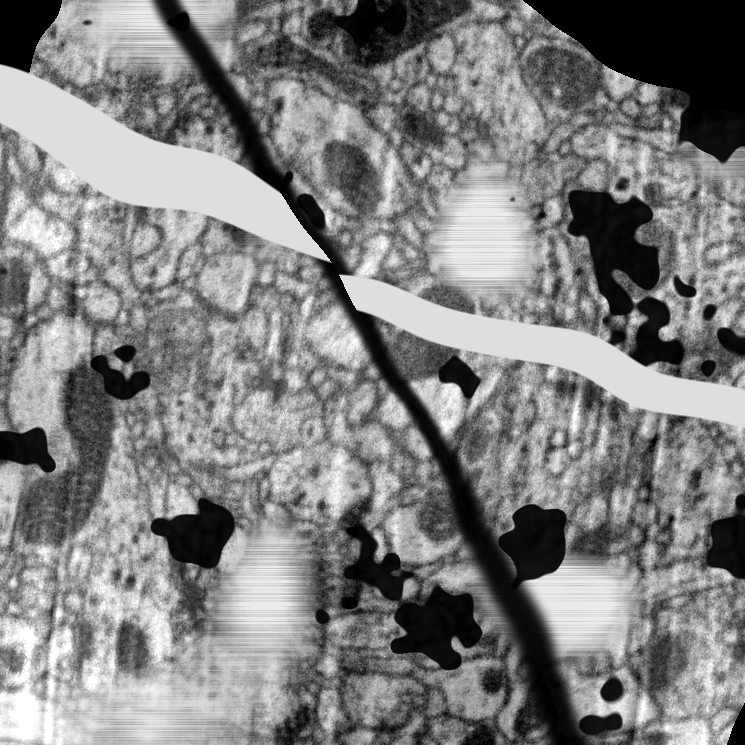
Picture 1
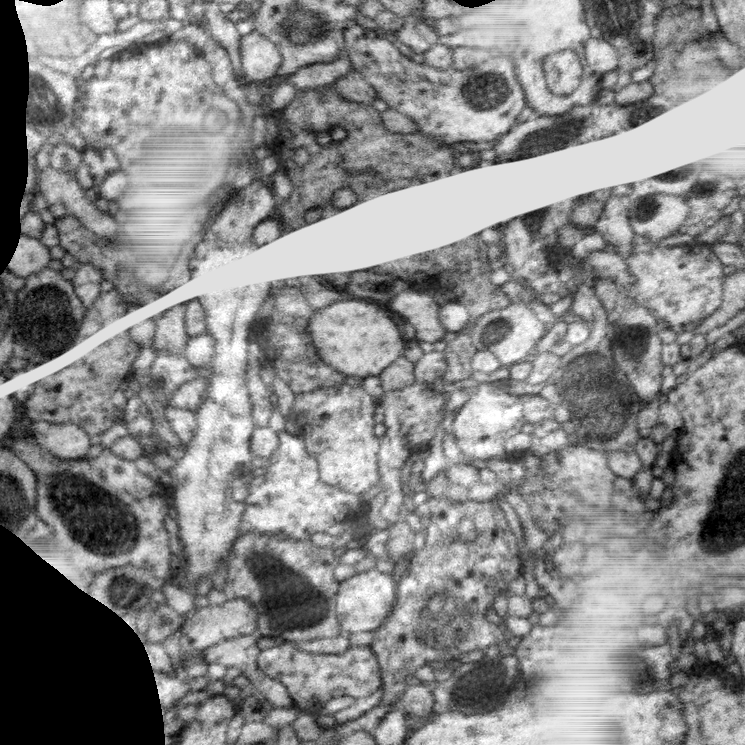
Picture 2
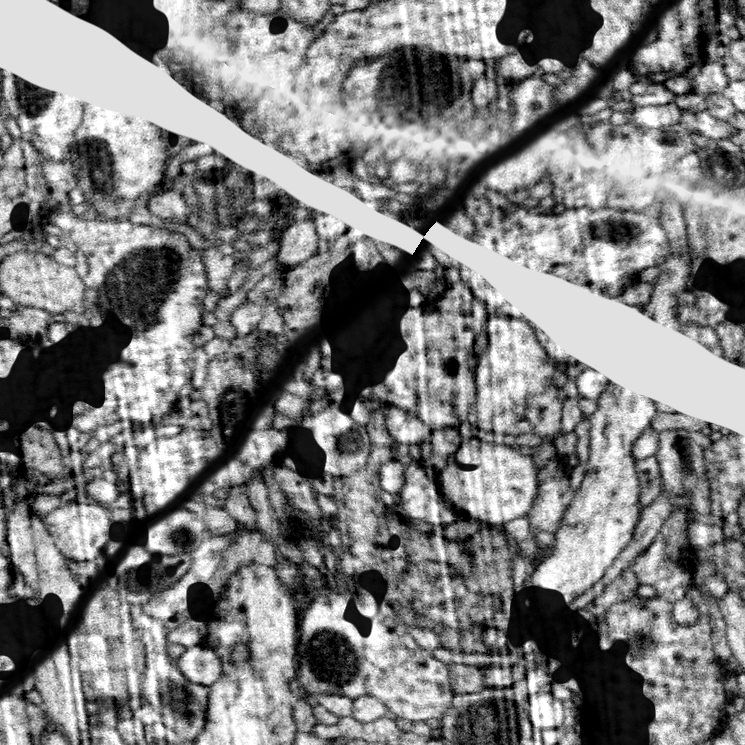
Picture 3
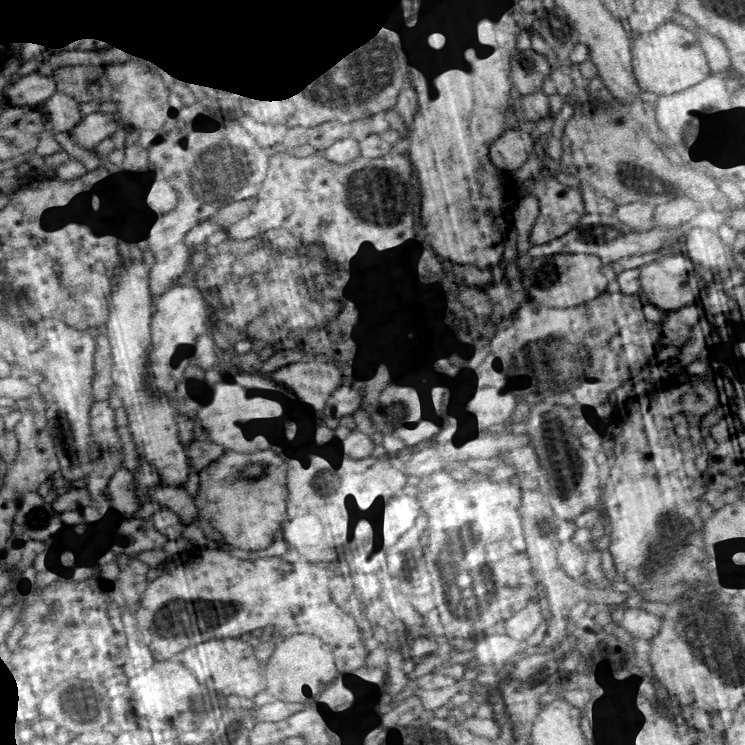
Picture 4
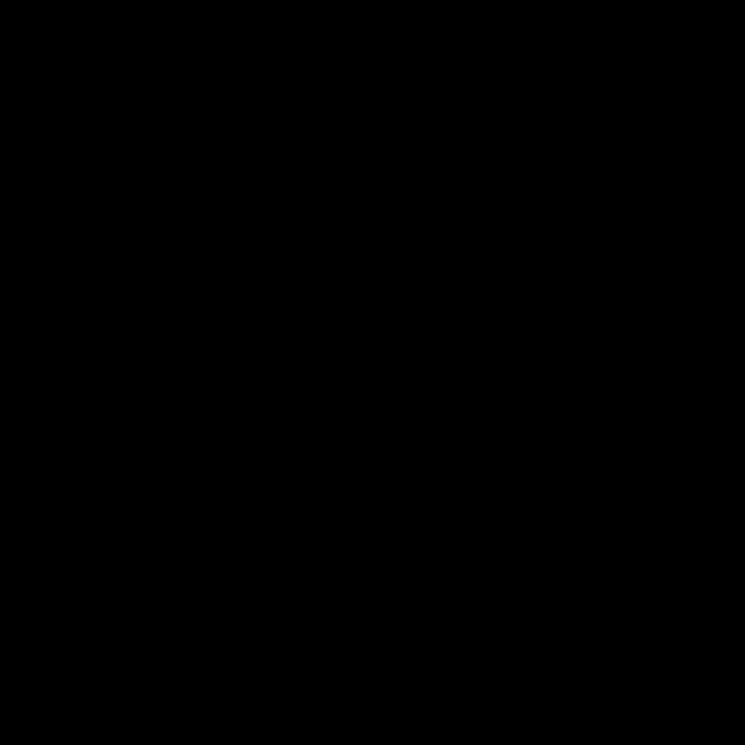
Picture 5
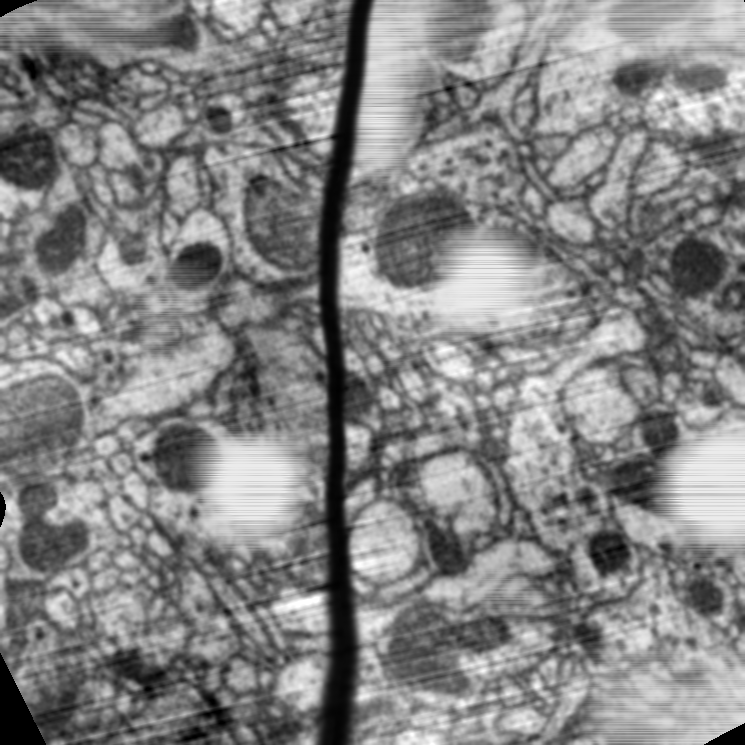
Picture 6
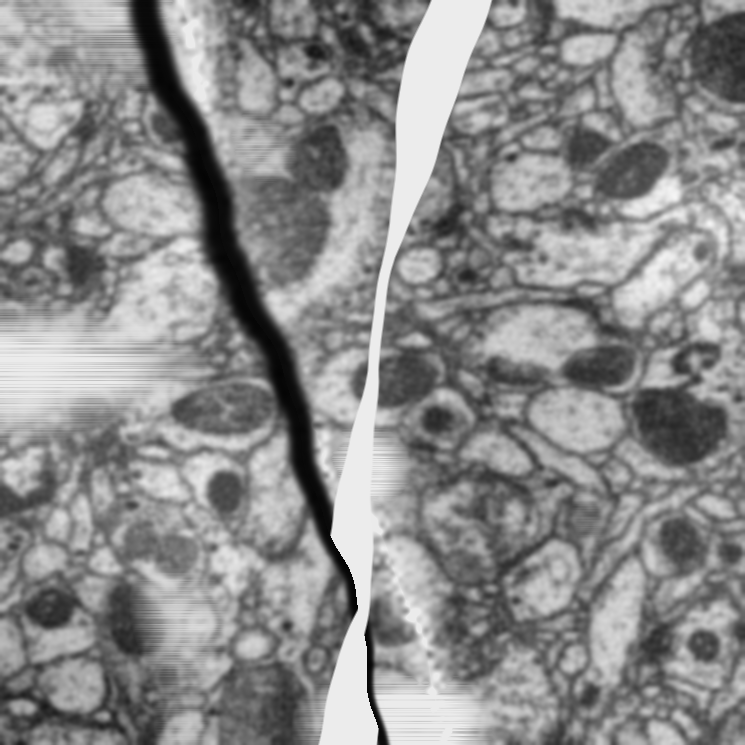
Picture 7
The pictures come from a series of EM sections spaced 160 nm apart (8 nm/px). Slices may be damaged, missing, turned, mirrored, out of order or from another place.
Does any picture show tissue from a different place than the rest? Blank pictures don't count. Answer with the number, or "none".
none

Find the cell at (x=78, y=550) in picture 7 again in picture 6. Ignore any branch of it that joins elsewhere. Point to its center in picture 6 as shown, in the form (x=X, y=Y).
(x=159, y=126)

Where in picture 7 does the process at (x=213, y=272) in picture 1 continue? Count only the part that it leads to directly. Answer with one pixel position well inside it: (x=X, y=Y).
(x=528, y=183)

